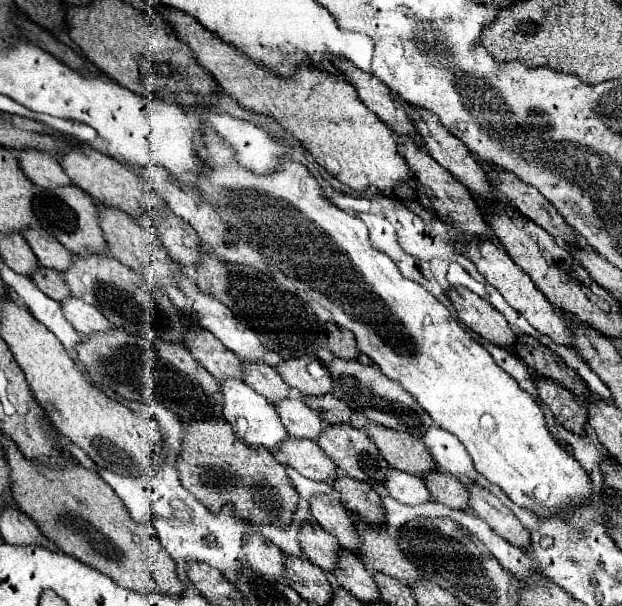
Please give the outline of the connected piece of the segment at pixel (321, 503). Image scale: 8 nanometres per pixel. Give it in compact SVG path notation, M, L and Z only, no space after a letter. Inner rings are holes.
M319 495L311 501L311 513L317 519L317 523L337 537L341 549L361 555L361 541L355 533L355 521L347 515L345 507L327 495Z

